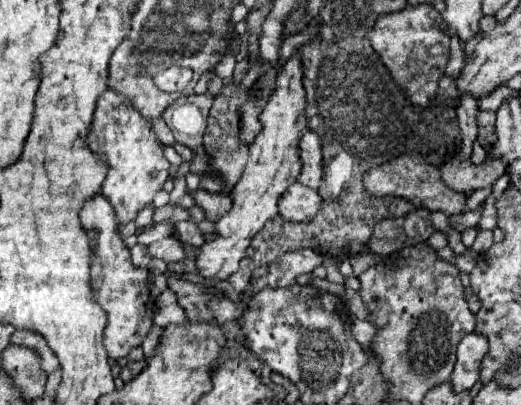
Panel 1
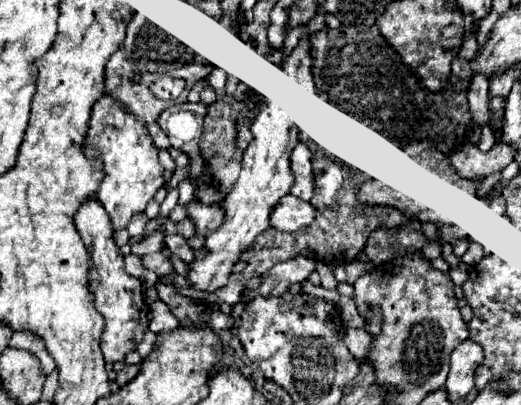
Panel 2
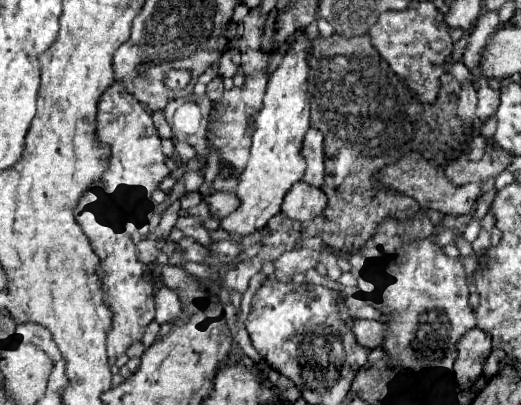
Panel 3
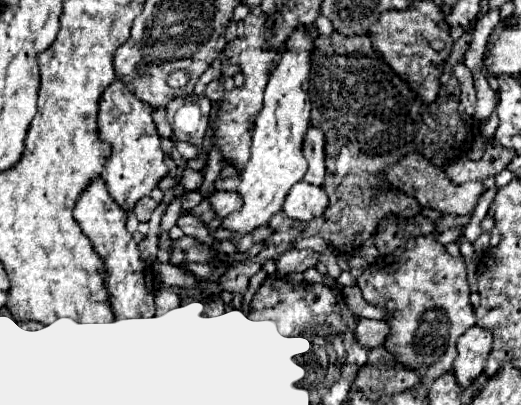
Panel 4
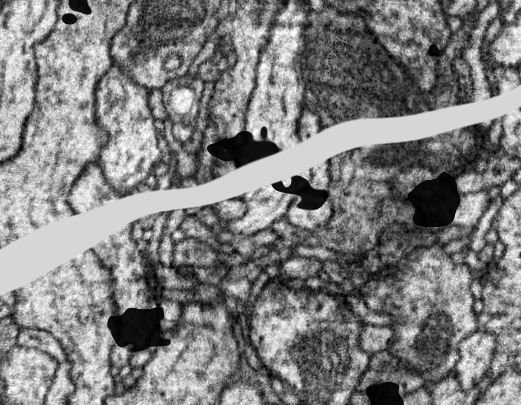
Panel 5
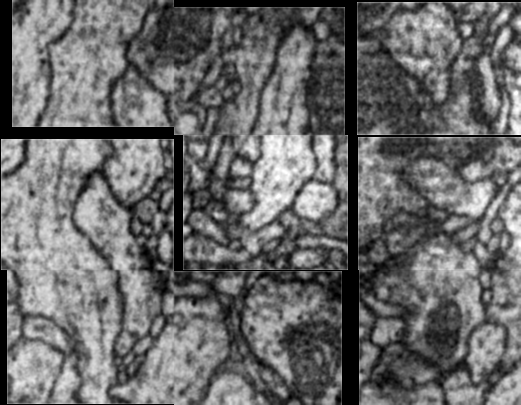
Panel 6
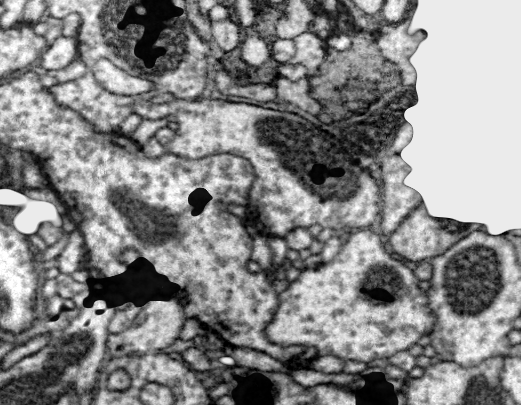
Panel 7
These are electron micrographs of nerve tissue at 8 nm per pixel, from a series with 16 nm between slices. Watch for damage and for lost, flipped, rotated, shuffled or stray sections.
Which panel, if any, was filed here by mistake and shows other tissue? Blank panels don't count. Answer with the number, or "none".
7

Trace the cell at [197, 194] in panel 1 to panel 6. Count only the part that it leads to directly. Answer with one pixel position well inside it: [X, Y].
[238, 201]

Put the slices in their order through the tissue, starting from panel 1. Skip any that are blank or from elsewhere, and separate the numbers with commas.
1, 2, 3, 4, 5, 6

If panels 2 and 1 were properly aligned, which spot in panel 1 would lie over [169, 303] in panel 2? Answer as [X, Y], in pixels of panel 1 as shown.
[177, 291]

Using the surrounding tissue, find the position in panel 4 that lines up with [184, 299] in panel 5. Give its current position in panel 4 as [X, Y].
[182, 293]

